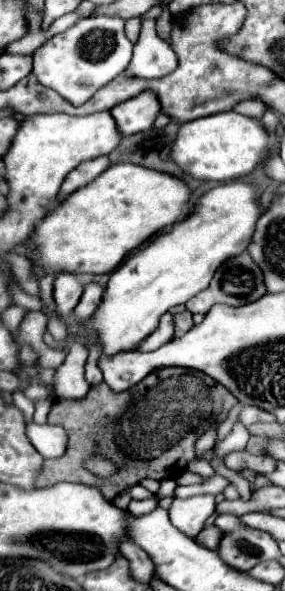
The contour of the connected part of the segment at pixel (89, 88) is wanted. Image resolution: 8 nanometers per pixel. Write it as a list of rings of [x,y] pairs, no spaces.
[[[88,16],[78,20],[66,32],[52,36],[34,52],[34,76],[46,88],[52,88],[68,102],[80,106],[94,96],[98,88],[126,70],[132,58],[132,42],[126,38],[126,20],[118,16]]]

